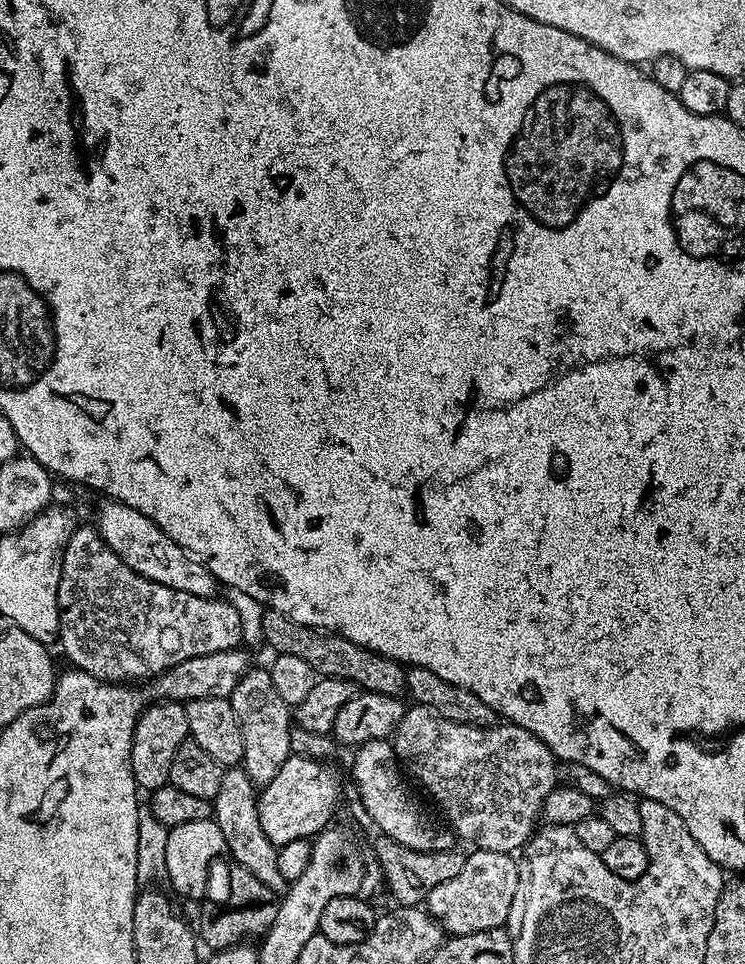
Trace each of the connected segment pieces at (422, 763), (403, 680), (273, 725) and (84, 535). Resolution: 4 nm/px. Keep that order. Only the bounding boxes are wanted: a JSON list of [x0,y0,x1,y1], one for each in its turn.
[[390,703,558,853],[260,610,408,697],[230,667,294,786],[58,526,240,682]]

